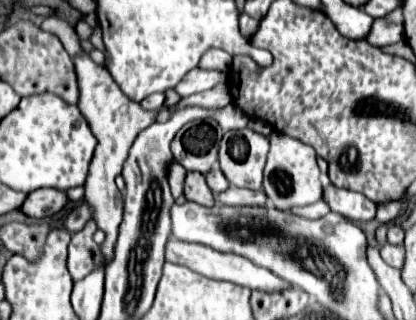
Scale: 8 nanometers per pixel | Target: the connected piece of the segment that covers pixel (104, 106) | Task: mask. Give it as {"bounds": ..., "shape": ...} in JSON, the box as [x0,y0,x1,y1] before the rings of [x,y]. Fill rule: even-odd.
{"bounds":[72,52,158,262],"shape":[[[86,52],[76,54],[72,58],[72,62],[76,68],[78,88],[80,88],[78,108],[80,108],[82,116],[88,120],[88,124],[98,140],[98,146],[96,146],[96,152],[94,152],[94,158],[90,164],[90,174],[84,184],[86,186],[86,202],[96,208],[94,220],[96,220],[98,228],[102,228],[106,232],[106,240],[102,244],[102,254],[106,254],[106,260],[110,262],[114,244],[116,244],[116,236],[118,236],[118,226],[122,220],[122,194],[118,192],[114,178],[122,172],[122,164],[126,160],[126,154],[128,154],[136,134],[140,130],[144,130],[146,126],[150,126],[158,112],[146,112],[136,102],[126,98],[122,94],[122,90],[116,86],[116,82],[112,80],[110,72],[104,66],[96,64]]]}

